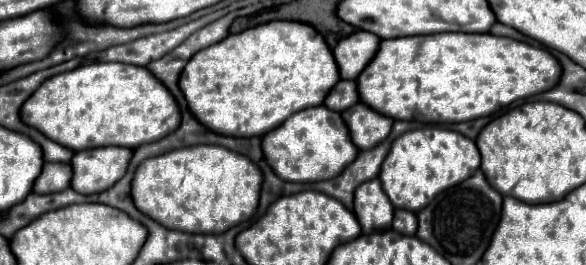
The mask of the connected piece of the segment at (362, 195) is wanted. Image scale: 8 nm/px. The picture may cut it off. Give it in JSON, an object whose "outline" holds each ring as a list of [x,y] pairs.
{"outline":[[[368,180],[354,192],[354,214],[362,226],[362,232],[378,232],[390,228],[394,218],[394,206],[380,186],[380,180]]]}

